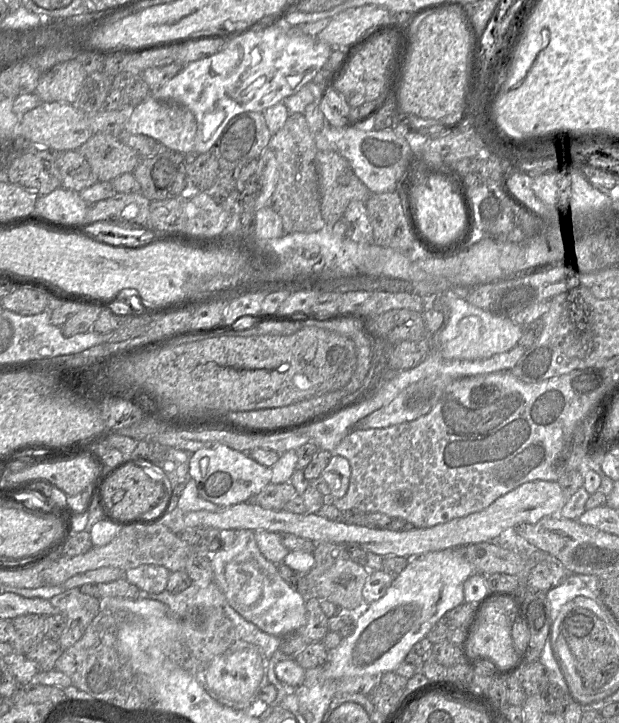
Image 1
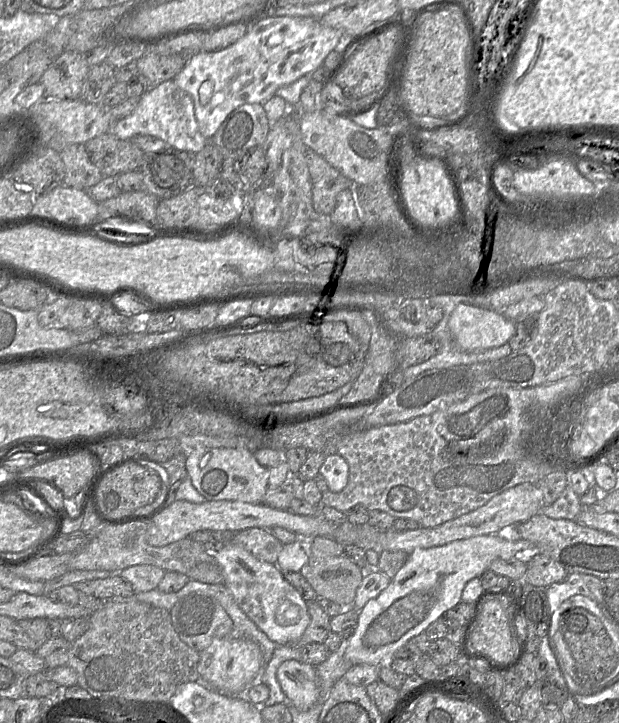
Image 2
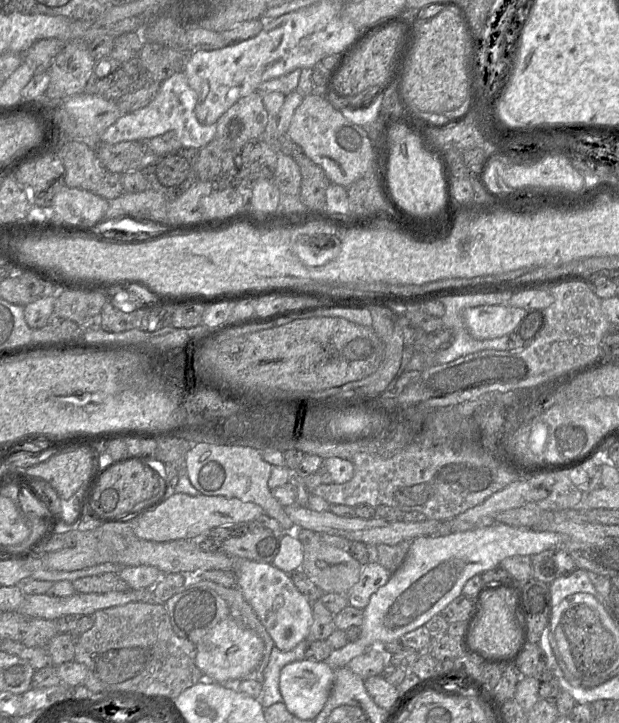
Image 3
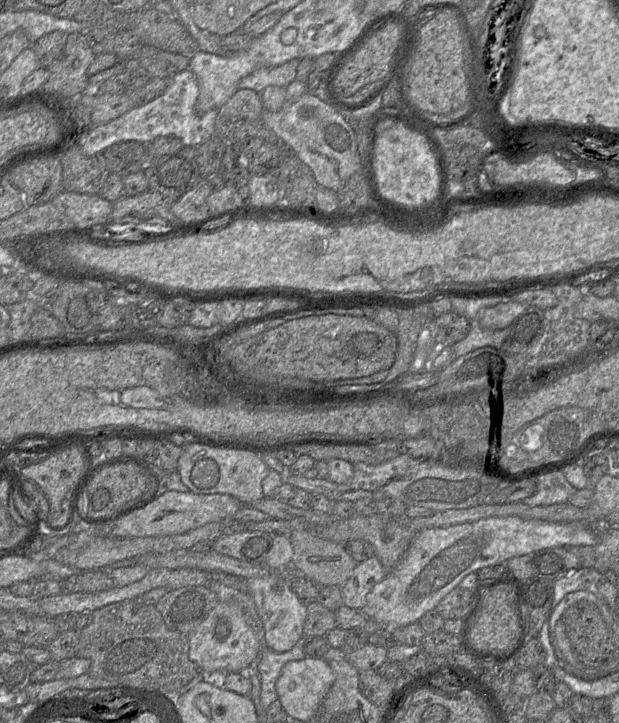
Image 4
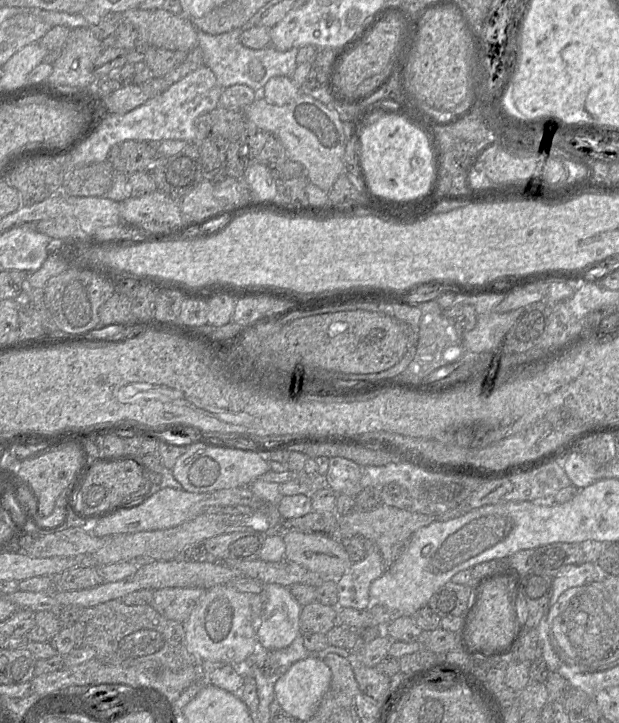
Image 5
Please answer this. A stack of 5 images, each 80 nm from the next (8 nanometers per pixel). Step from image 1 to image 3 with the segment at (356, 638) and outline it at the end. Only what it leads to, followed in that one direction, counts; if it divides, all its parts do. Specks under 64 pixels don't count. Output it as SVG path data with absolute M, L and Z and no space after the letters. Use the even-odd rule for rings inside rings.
M495 522L486 527L479 527L472 530L451 533L448 535L429 535L429 536L419 536L411 541L410 548L407 555L400 565L400 567L392 573L388 582L380 587L372 596L370 597L369 603L363 610L363 623L361 625L360 638L366 641L366 646L370 648L373 643L389 643L399 640L404 634L411 632L419 627L424 626L433 616L439 614L448 604L450 604L455 598L462 594L462 589L466 582L475 575L481 575L484 572L494 569L500 565L500 563L507 557L512 556L533 556L535 554L541 553L545 550L552 548L562 547L563 537L551 531L536 531L529 528L513 527L504 523Z

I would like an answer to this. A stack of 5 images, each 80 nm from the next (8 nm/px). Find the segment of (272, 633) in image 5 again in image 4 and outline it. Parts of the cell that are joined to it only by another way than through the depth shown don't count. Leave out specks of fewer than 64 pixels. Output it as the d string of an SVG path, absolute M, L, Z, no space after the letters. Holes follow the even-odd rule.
M268 571L247 579L247 585L248 593L252 596L263 622L267 647L278 653L292 649L303 636L307 608L291 589L287 577L279 572Z

